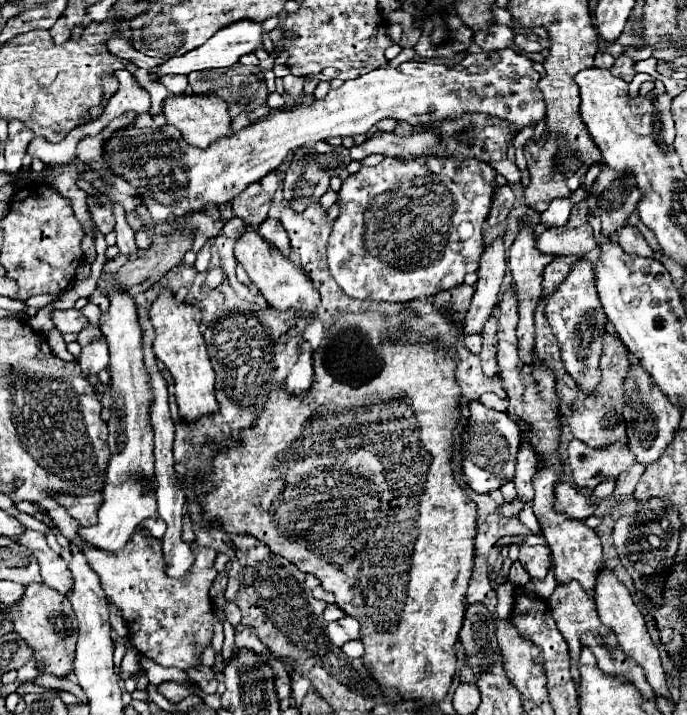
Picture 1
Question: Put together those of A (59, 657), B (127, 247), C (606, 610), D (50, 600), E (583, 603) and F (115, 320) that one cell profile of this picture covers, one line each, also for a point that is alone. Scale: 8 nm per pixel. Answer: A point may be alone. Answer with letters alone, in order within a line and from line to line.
A D
B
C
E
F

